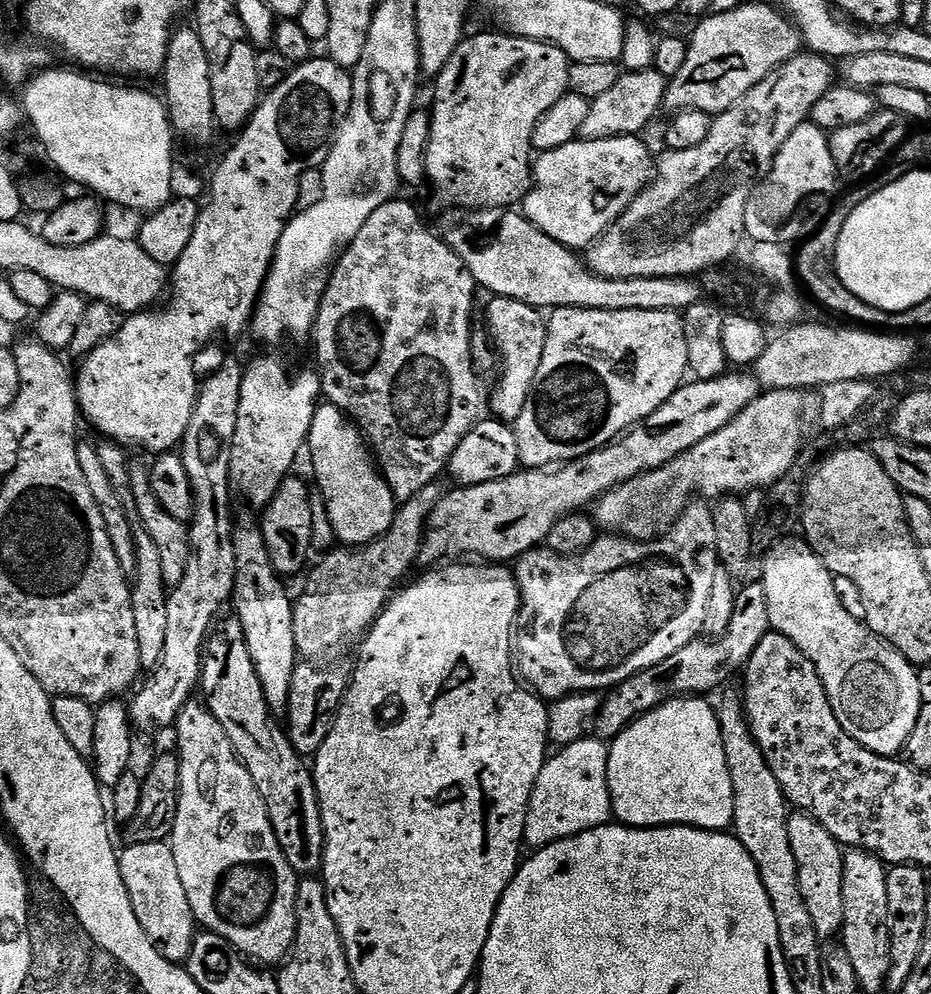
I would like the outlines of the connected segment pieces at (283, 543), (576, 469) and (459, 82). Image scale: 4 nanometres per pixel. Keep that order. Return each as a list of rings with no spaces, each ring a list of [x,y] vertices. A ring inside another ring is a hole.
[[[289,474],[282,482],[278,494],[274,494],[268,507],[263,509],[264,541],[266,548],[270,550],[270,560],[274,562],[274,568],[281,577],[296,576],[300,571],[303,573],[309,567],[308,555],[313,555],[314,552],[312,547],[312,535],[314,534],[313,499],[314,492],[312,493],[308,489],[307,482],[299,480],[296,474]]]
[[[728,370],[724,375],[712,380],[696,378],[692,382],[693,384],[681,384],[680,389],[667,402],[658,406],[654,414],[650,414],[650,418],[646,418],[641,424],[635,424],[620,439],[613,440],[606,447],[594,450],[582,458],[561,464],[555,470],[519,470],[500,480],[468,487],[456,486],[453,492],[445,491],[428,517],[428,529],[424,533],[424,543],[420,545],[419,563],[428,564],[424,566],[436,566],[449,558],[483,558],[488,562],[515,562],[520,559],[522,553],[543,545],[560,519],[587,509],[611,488],[625,484],[640,473],[653,472],[655,468],[666,466],[686,450],[698,446],[698,442],[710,438],[710,434],[718,434],[722,426],[726,426],[737,414],[746,410],[746,406],[753,404],[762,395],[759,378],[748,370]]]
[[[503,31],[480,32],[460,41],[458,50],[435,77],[436,101],[430,107],[432,126],[426,150],[426,180],[456,210],[508,210],[519,205],[532,188],[534,126],[569,91],[570,61],[558,46]]]

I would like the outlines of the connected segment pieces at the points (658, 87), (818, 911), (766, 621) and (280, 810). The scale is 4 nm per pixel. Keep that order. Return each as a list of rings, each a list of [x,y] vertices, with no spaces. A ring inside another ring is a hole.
[[[625,71],[621,74],[618,82],[614,82],[614,87],[607,94],[602,94],[602,98],[592,101],[590,115],[586,118],[585,125],[582,126],[580,136],[585,140],[605,140],[615,136],[635,136],[643,133],[643,128],[655,118],[656,111],[661,111],[664,108],[664,95],[668,93],[669,81],[666,79],[666,76],[664,80],[663,74],[656,71]]]
[[[799,810],[793,811],[788,818],[788,833],[790,834],[790,846],[794,850],[794,858],[798,862],[798,886],[802,890],[802,898],[806,898],[806,910],[810,910],[810,918],[814,921],[814,930],[822,938],[828,936],[839,937],[844,930],[844,915],[846,906],[842,902],[842,878],[844,877],[845,849],[813,816]]]
[[[763,583],[744,584],[736,593],[734,618],[730,618],[726,634],[691,640],[689,644],[682,646],[682,650],[678,650],[678,654],[670,654],[670,658],[617,684],[603,697],[594,721],[595,735],[611,742],[639,716],[662,706],[667,700],[675,700],[677,696],[700,696],[708,694],[704,692],[712,692],[715,688],[722,687],[735,672],[737,675],[743,669],[750,654],[754,654],[754,649],[758,647],[758,642],[766,638],[771,627]]]
[[[229,618],[222,624],[204,643],[199,691],[202,696],[204,692],[208,711],[226,730],[236,757],[248,767],[250,778],[254,778],[286,862],[290,862],[297,877],[311,877],[324,867],[324,827],[312,768],[304,765],[305,757],[294,750],[287,731],[281,721],[276,721],[279,719],[266,702],[266,694],[262,694],[262,682],[258,682],[239,620]]]

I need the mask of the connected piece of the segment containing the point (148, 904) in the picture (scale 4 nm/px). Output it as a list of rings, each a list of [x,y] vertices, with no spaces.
[[[142,842],[128,844],[119,853],[122,882],[126,882],[126,894],[134,906],[142,930],[151,938],[153,944],[172,964],[183,965],[188,959],[192,943],[198,935],[196,916],[190,910],[190,898],[182,887],[182,878],[178,874],[178,865],[174,862],[171,843]]]

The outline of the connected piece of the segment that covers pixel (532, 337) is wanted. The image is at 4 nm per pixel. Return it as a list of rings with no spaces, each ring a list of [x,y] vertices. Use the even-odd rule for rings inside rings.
[[[492,296],[489,301],[486,328],[502,357],[502,370],[504,366],[500,385],[492,392],[491,415],[497,420],[515,422],[522,410],[526,410],[526,402],[532,399],[538,362],[542,362],[542,350],[546,346],[548,325],[541,309],[531,308],[526,302],[518,302],[505,296]]]

